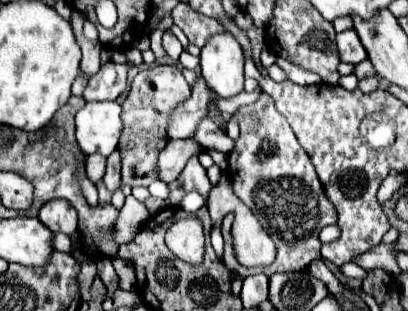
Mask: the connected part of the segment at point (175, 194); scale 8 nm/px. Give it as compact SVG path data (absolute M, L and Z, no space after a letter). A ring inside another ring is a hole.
M194 157L184 167L182 175L174 183L170 183L170 199L166 201L166 205L178 205L180 199L190 191L198 191L204 199L208 199L210 189L212 183L206 177L206 169L200 165L198 157Z

